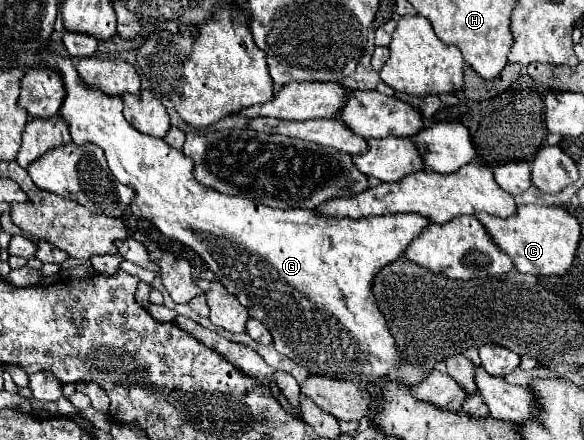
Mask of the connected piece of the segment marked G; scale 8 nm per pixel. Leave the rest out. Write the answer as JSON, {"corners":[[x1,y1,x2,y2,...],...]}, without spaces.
{"corners":[[20,53,20,59,28,67,46,65,62,73,66,99,60,107,60,115,70,125,70,135,74,143,98,143,104,149,110,171,114,177,134,189,134,199,130,211,138,219,148,219,154,223,162,235,176,239,190,249,194,249,206,265,216,273,216,279,232,293,246,309,248,315,262,321,270,335,274,349,294,363,306,367,312,375,346,379,360,385,376,385,392,369,400,369,406,357,392,337,384,313,378,309,376,295,372,295,372,283,376,275,388,263,402,257,406,243,426,227,426,217,414,213,396,213,382,217,322,217,312,209,272,209,250,199,236,195,222,195,194,179,190,175,190,159,178,149,172,149,164,139,148,137,136,131,122,115,122,99,102,95,86,87,78,79,78,71,66,57,48,55,46,61,38,59,38,53]]}

